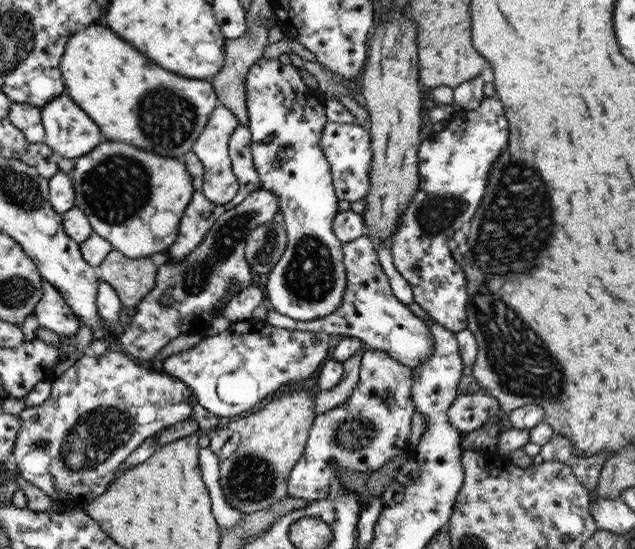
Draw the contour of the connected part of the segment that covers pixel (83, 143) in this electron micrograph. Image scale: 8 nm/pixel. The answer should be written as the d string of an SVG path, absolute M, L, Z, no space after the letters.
M66 93L60 94L41 107L41 120L45 129L43 142L55 151L58 157L75 160L92 151L100 143L102 135L96 122L92 123L92 118L88 117Z

